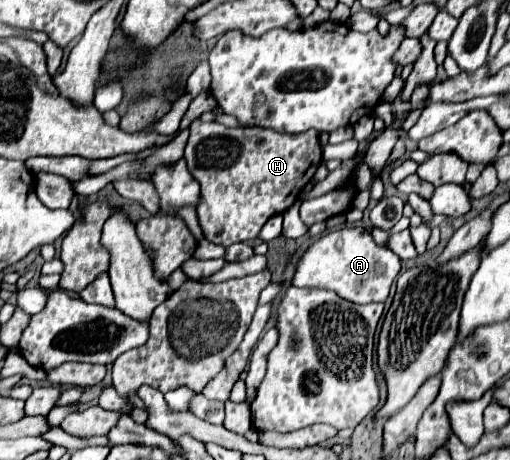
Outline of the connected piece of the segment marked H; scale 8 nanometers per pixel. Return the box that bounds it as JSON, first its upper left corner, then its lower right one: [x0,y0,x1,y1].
[184,119,322,247]

